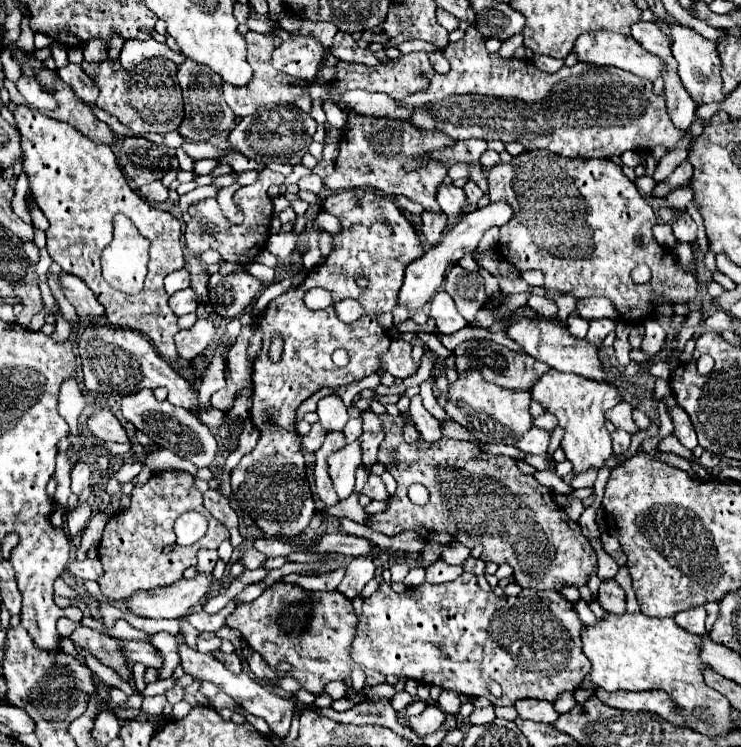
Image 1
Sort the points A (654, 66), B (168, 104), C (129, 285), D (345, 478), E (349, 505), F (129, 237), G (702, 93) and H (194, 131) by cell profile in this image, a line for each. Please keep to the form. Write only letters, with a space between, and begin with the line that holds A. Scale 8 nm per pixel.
A
B
C F
D
E
G
H

